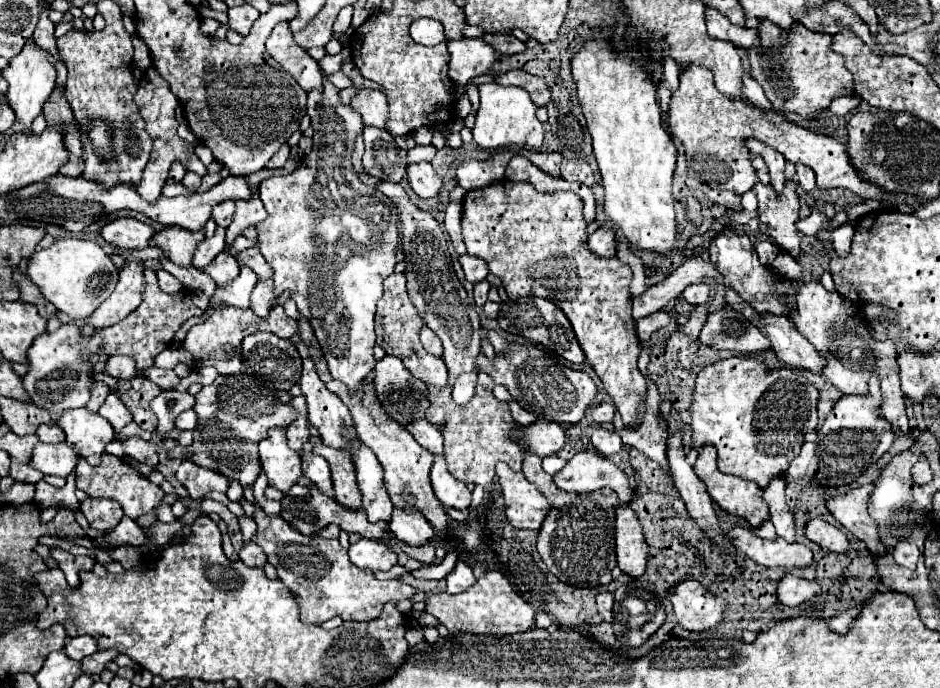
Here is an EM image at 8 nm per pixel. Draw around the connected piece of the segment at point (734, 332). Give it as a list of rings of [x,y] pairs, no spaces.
[[[724,308],[722,312],[714,312],[708,316],[698,340],[710,348],[718,348],[718,350],[734,350],[734,352],[740,352],[740,354],[758,354],[758,352],[764,352],[764,350],[770,350],[772,344],[770,340],[754,326],[750,324],[742,314],[734,312],[732,308]]]

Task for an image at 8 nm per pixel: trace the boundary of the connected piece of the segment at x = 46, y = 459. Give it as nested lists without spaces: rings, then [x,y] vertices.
[[[38,442],[32,452],[30,466],[42,474],[56,474],[66,478],[78,462],[78,454],[68,444],[44,444]]]

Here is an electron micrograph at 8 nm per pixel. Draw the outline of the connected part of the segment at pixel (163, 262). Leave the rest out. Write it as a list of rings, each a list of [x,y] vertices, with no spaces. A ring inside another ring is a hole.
[[[162,258],[158,260],[159,264],[172,272],[174,276],[178,276],[178,280],[188,288],[188,290],[202,290],[208,298],[212,298],[214,290],[216,290],[216,284],[202,272],[202,270],[196,270],[194,266],[188,266],[188,268],[180,268],[180,266],[174,266],[170,260]],[[194,286],[194,288],[192,288]]]

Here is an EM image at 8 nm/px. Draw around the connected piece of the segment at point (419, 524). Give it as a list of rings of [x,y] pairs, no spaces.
[[[404,492],[402,498],[406,500],[406,506],[394,508],[388,528],[394,532],[394,536],[398,540],[402,540],[410,546],[420,546],[434,536],[434,528],[430,526],[430,522],[426,522],[422,512],[418,508],[414,508],[414,504],[412,504],[414,494]]]

